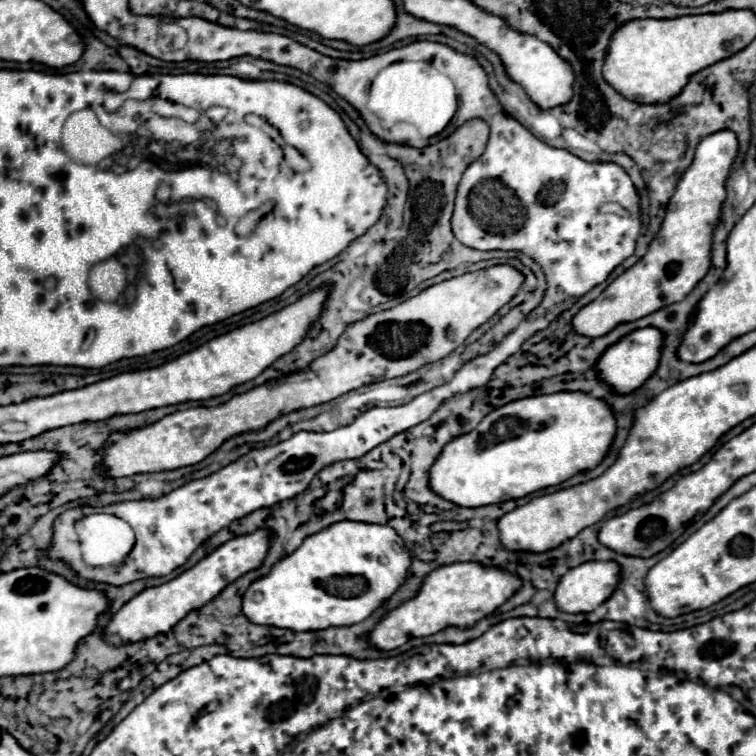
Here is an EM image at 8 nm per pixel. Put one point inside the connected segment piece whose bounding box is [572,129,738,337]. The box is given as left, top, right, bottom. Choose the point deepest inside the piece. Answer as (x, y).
(679, 256)

